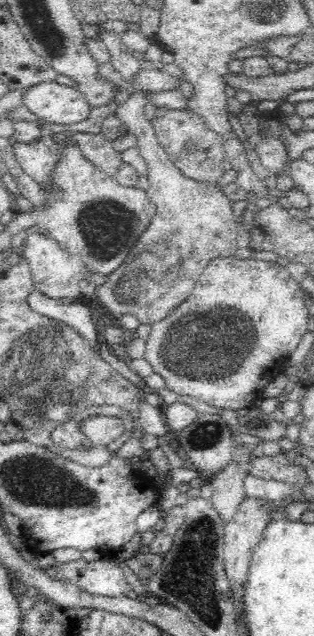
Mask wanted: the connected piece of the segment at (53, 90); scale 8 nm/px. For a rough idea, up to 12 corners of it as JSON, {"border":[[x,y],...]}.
{"border":[[28,87],[23,104],[61,125],[87,119],[92,108],[75,87]]}

